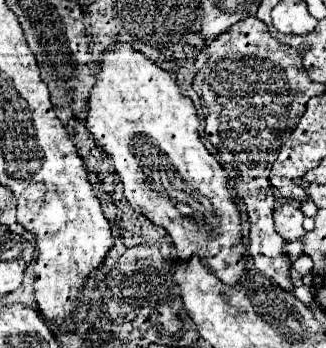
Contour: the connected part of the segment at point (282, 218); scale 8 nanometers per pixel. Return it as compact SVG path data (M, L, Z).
M285 200L283 204L279 204L275 208L273 216L275 216L275 230L285 242L301 240L305 236L305 228L303 228L303 218L305 216L303 216L297 202Z

